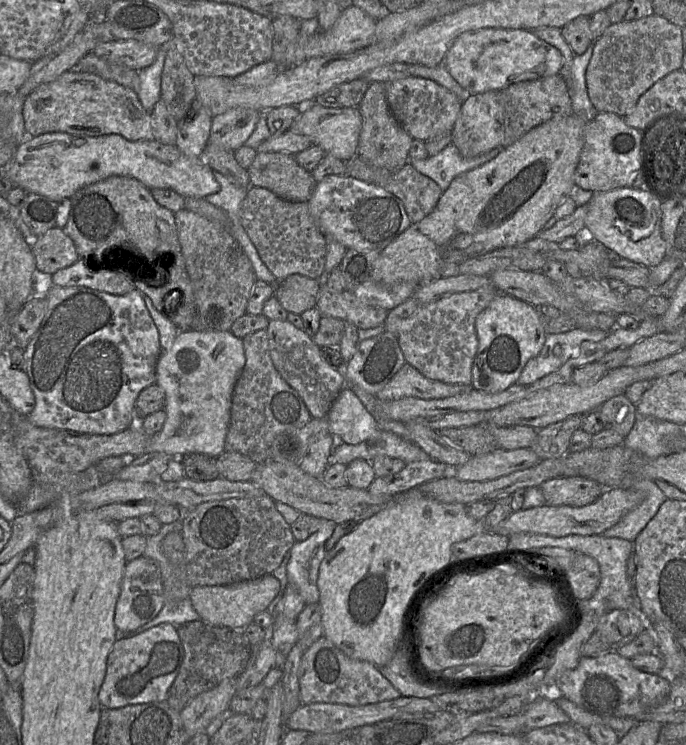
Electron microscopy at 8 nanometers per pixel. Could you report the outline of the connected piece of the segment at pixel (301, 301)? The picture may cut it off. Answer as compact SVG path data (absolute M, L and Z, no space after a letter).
M293 274L276 282L274 296L287 312L300 315L316 306L320 289L319 279Z

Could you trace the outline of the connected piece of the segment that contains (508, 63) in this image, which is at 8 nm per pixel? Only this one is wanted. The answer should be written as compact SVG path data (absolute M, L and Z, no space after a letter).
M482 28L461 34L447 51L443 65L470 94L499 91L514 83L537 80L560 74L563 57L560 51L537 37L533 31L509 28Z

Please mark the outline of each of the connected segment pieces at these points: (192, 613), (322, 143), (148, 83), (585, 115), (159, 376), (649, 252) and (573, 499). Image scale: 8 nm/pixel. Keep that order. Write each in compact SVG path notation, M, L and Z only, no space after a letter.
M189 598L177 603L165 602L160 612L151 621L132 631L123 631L117 629L115 638L116 640L120 640L123 638L133 637L161 623L170 623L178 626L182 623L199 619L200 616L193 608L193 605Z
M309 104L303 109L289 130L309 137L313 144L320 146L325 153L348 161L357 155L361 128L362 118L358 107L325 108Z
M168 42L158 47L156 58L150 66L138 70L140 85L137 94L142 106L149 113L161 99L161 74L167 50Z
M593 40L584 54L574 56L570 75L569 90L573 113L587 123L598 114L590 101L586 85L586 70L593 54L595 42L596 40Z
M187 330L179 331L172 347L163 351L156 365L156 384L165 392L166 421L162 430L148 441L148 452L163 452L172 458L198 453L218 457L225 452L225 439L228 432L232 394L245 366L245 352L241 338L230 331Z
M630 187L593 193L585 218L587 235L622 259L645 266L658 266L666 256L661 233L661 203L648 191Z
M582 477L550 479L540 486L547 506L583 507L596 502L604 487Z

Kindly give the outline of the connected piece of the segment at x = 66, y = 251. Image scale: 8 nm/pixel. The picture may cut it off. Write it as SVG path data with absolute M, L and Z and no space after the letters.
M56 226L33 238L31 250L36 269L46 274L54 274L80 259L73 240L65 233L64 228Z

